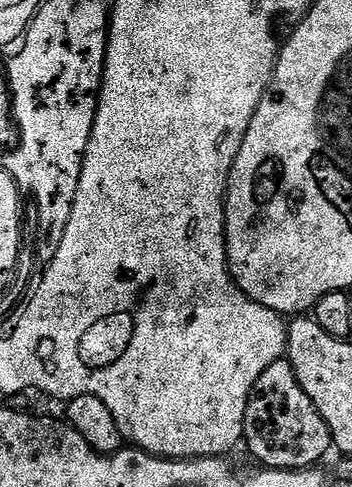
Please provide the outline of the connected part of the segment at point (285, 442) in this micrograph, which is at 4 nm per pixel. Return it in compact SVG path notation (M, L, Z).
M288 358L277 359L267 369L263 369L263 377L255 381L253 392L249 395L249 404L245 414L244 446L249 446L249 451L258 459L260 466L274 471L303 471L313 469L317 463L333 447L333 435L329 431L327 421L315 409L311 397L303 393L303 385L299 385L299 377L295 377L295 369L289 364Z

